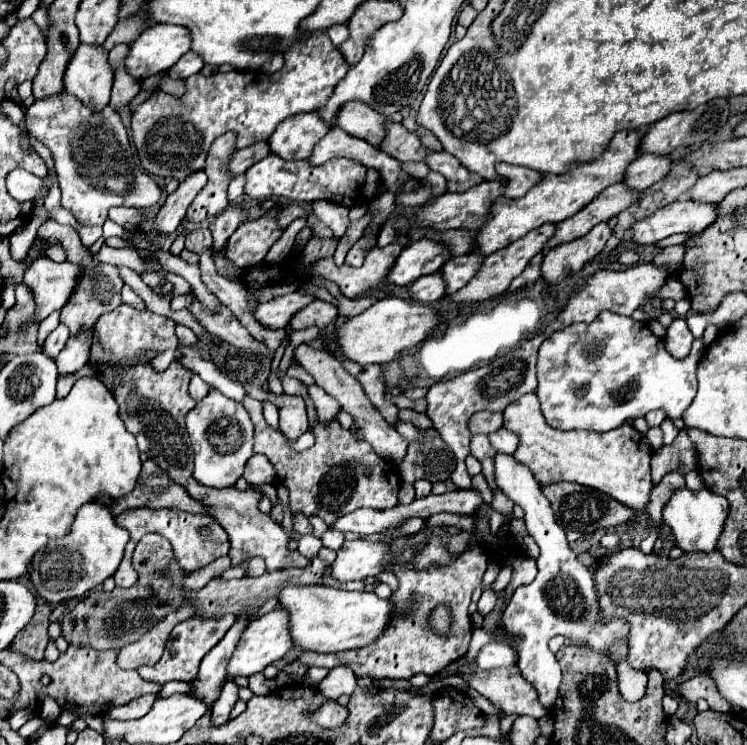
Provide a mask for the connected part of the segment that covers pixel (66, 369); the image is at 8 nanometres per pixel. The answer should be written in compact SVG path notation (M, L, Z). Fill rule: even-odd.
M80 333L78 337L70 337L66 341L66 347L56 357L58 375L72 375L80 371L88 363L90 345L92 345L92 333Z

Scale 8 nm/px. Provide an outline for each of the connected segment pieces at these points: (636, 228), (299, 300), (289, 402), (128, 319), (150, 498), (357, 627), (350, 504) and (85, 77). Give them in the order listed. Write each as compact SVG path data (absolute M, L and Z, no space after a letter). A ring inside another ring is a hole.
M674 201L672 205L658 207L654 213L632 223L632 241L638 245L652 245L674 233L700 233L714 221L712 203L696 201Z
M294 291L288 295L280 295L280 297L272 297L266 303L260 303L254 311L254 319L268 329L286 329L290 317L302 309L302 305L308 305L310 301L314 301L312 295L302 293L302 291Z
M284 393L284 395L272 395L270 401L280 411L280 431L286 435L286 439L296 441L304 431L308 431L306 403L302 397L292 397Z
M120 305L114 311L102 315L98 319L96 325L96 335L100 337L100 343L110 349L112 353L120 355L120 357L132 357L136 353L144 353L144 351L156 351L156 357L152 359L152 365L156 369L166 369L172 361L174 361L174 353L178 347L178 339L174 333L174 321L160 317L152 311L136 311L130 305Z
M150 459L144 461L144 467L140 471L134 491L130 491L126 497L114 499L114 503L110 505L110 513L116 517L128 509L138 509L138 507L148 507L148 509L166 507L166 509L180 509L188 513L210 515L204 505L190 499L186 489L170 481L170 477Z
M288 583L278 593L278 603L288 611L288 629L294 647L314 653L338 653L370 645L390 621L390 601L366 591L340 591L326 585Z
M244 397L242 405L248 409L256 425L254 453L266 455L276 467L280 481L290 489L292 515L318 515L326 521L326 525L334 525L338 517L352 513L358 507L386 509L398 503L396 495L400 491L400 479L396 467L376 455L376 451L366 441L356 441L348 429L342 429L338 425L336 419L328 427L316 425L312 429L312 433L316 435L314 447L310 447L308 451L294 451L290 449L284 435L266 423L260 401ZM364 467L372 471L370 477L364 475Z
M80 43L78 49L74 51L72 59L70 59L70 65L66 67L64 89L74 93L84 105L90 105L92 109L102 109L110 101L112 79L114 79L114 71L108 63L108 51L102 45L84 45L84 43Z

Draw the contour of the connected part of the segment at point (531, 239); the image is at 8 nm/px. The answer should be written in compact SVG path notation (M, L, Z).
M546 223L546 225L538 227L538 229L532 229L532 231L526 233L522 239L510 243L508 247L504 247L504 249L500 249L500 251L488 255L488 257L484 257L480 269L478 269L476 275L470 279L470 283L468 283L466 287L462 287L460 291L456 291L454 295L448 295L448 299L454 301L454 303L480 303L480 301L494 299L494 297L502 295L502 293L508 289L508 285L512 283L512 279L528 265L528 261L530 261L536 253L542 251L544 243L546 243L552 235L554 235L554 225L552 225L552 223Z

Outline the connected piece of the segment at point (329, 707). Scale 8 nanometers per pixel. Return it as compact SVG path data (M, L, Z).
M326 701L322 709L312 713L312 721L318 721L326 729L334 729L346 723L346 707L336 701Z

